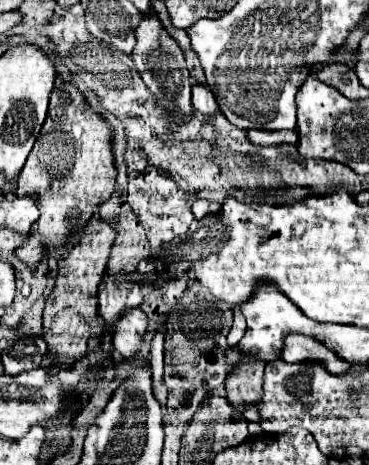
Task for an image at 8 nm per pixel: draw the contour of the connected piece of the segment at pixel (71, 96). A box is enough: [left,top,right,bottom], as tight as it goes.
[16,79,118,267]

